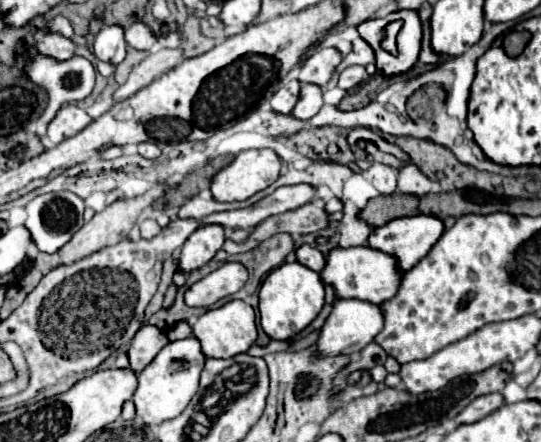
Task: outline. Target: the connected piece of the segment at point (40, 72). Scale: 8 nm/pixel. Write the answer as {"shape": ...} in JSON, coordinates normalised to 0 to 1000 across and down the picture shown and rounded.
{"shape":[[[67,104],[52,109],[48,122],[44,122],[44,131],[55,136],[55,145],[44,140],[44,145],[41,145],[41,158],[44,158],[46,167],[63,190],[89,208],[89,238],[70,267],[67,283],[67,303],[74,312],[81,312],[91,278],[104,262],[115,235],[144,231],[144,226],[155,226],[155,222],[166,217],[166,208],[170,208],[170,199],[174,199],[177,158],[174,158],[170,140],[159,136],[159,131],[152,131],[152,127],[137,127],[137,131],[126,131],[122,140],[107,140],[104,131],[85,131],[81,122],[74,122],[74,118],[67,113]]]}

